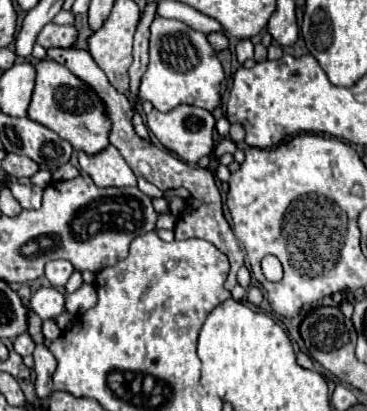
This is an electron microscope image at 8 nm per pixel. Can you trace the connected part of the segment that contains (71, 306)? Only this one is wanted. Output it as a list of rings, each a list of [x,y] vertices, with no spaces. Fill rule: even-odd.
[[[81,285],[75,293],[65,295],[65,309],[73,315],[81,315],[97,303],[97,291],[93,285]]]

